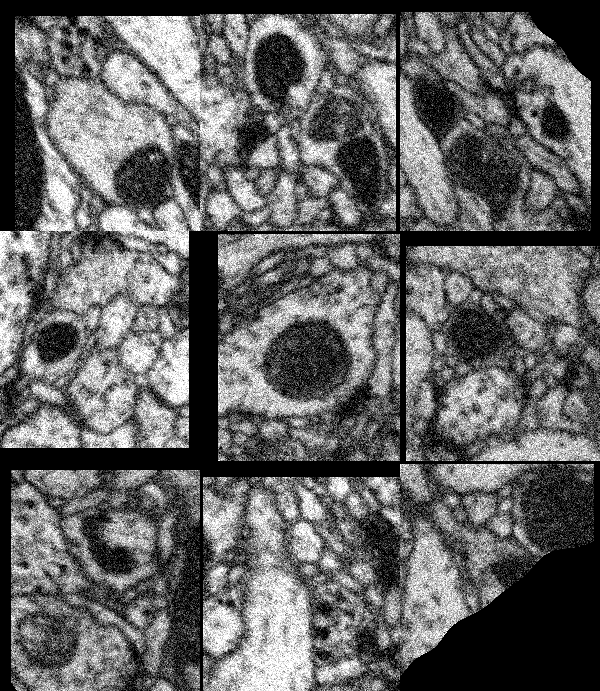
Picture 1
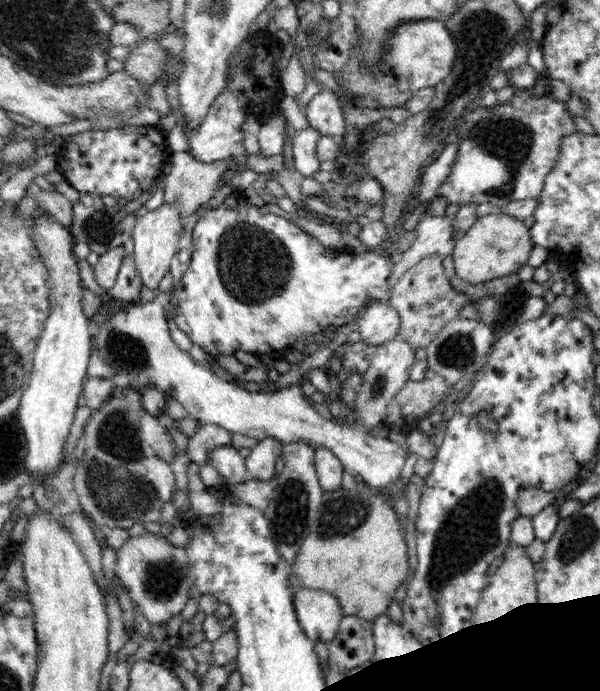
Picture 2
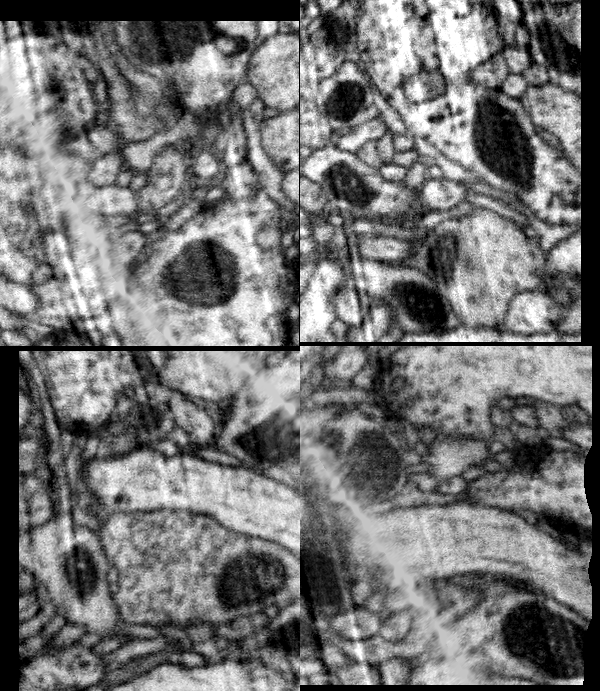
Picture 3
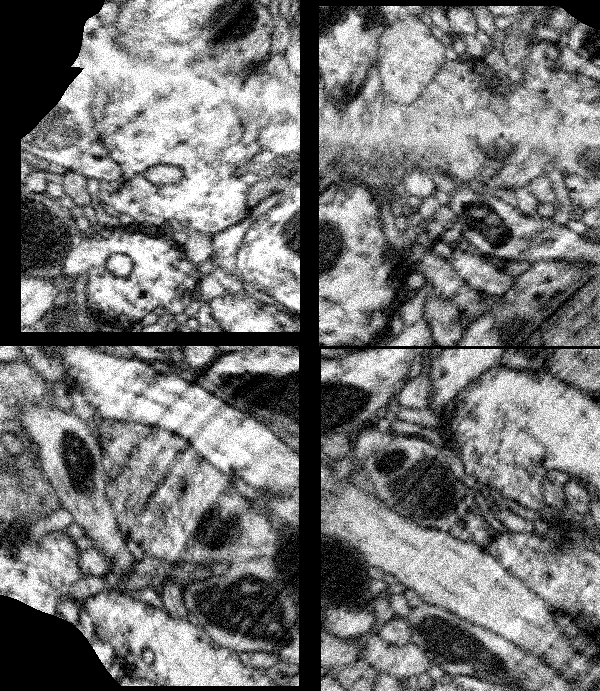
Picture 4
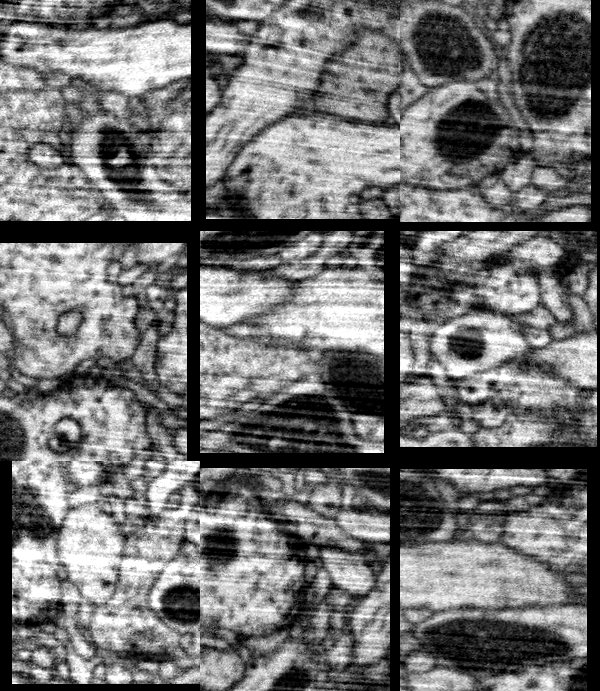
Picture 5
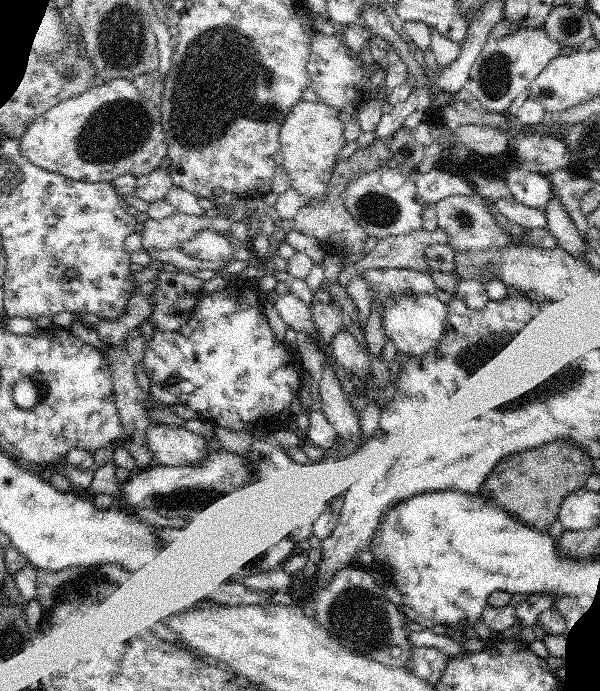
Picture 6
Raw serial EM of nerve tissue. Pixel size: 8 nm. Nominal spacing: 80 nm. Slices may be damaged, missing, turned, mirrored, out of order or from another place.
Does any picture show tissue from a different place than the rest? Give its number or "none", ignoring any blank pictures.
none

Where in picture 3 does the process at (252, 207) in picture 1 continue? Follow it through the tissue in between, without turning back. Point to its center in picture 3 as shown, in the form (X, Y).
(352, 357)

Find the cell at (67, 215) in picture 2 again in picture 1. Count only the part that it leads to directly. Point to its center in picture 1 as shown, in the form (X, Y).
(530, 335)

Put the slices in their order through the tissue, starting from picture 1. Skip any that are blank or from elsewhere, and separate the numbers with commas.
1, 2, 3, 4, 5, 6

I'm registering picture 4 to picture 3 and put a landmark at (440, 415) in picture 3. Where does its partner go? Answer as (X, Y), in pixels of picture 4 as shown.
(495, 460)

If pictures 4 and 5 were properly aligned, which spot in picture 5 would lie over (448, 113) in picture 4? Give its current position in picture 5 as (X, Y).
(149, 580)

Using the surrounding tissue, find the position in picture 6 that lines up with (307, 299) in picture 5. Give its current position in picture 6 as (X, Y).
(254, 629)

